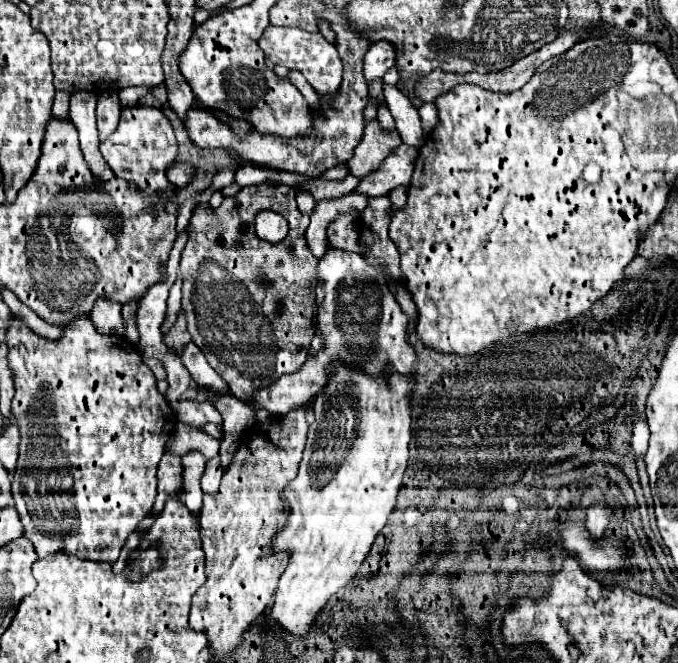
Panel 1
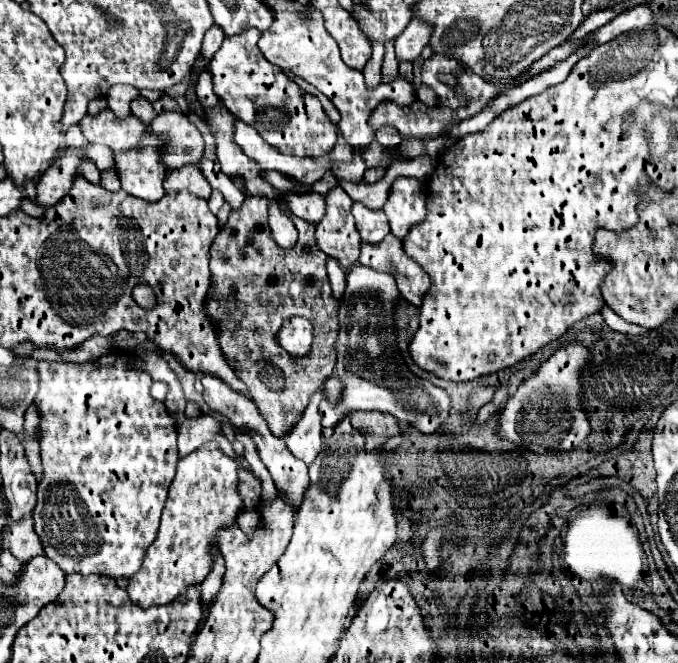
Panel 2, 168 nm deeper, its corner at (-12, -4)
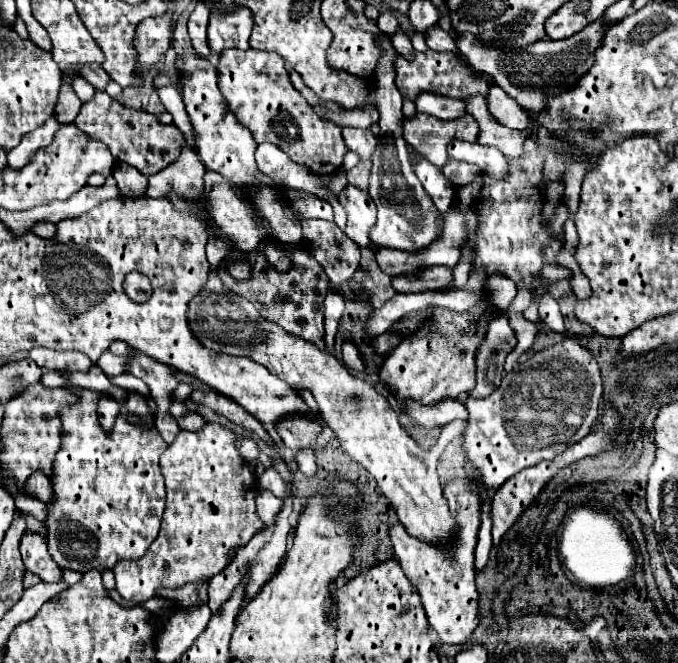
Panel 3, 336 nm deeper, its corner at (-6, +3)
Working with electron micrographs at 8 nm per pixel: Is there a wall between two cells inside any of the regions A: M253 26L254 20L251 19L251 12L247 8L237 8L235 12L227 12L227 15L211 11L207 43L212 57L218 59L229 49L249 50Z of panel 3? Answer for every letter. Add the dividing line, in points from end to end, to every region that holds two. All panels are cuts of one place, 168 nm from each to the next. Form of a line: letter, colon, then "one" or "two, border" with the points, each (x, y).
A: one

